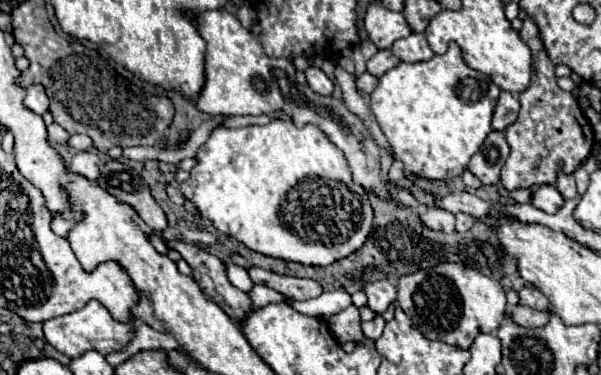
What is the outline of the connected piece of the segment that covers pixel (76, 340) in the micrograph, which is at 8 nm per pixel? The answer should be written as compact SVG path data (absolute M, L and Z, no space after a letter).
M90 301L84 309L78 309L74 313L52 317L52 319L44 321L42 331L44 331L46 341L56 351L60 351L62 355L66 355L70 359L80 357L84 351L90 351L90 349L96 349L102 355L108 355L112 351L120 351L134 337L132 323L120 323L120 321L112 319L112 315L108 313L108 309L104 305L100 305L98 301Z

